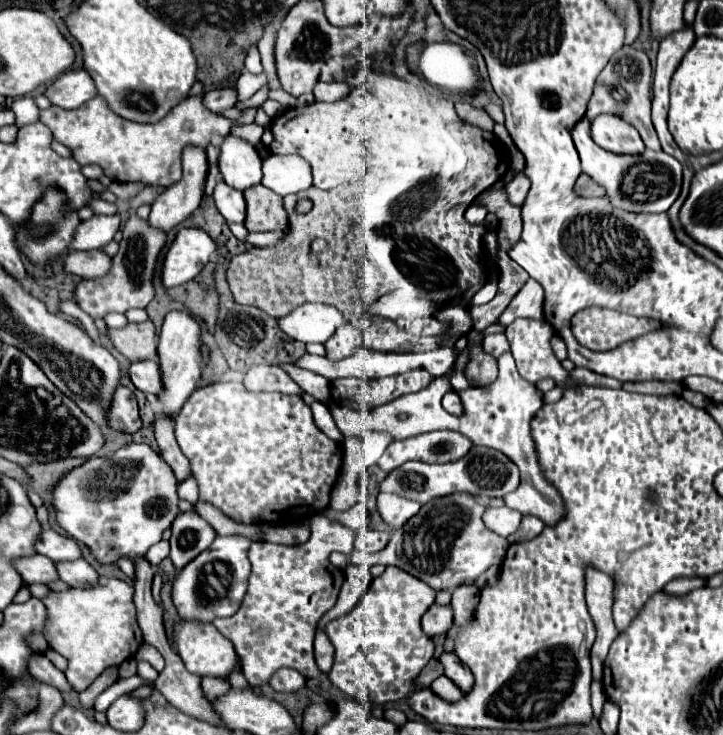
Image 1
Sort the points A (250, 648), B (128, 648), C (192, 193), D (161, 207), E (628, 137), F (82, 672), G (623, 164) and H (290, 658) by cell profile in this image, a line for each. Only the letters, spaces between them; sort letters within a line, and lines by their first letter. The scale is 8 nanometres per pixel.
A H
B F
C D
E
G

